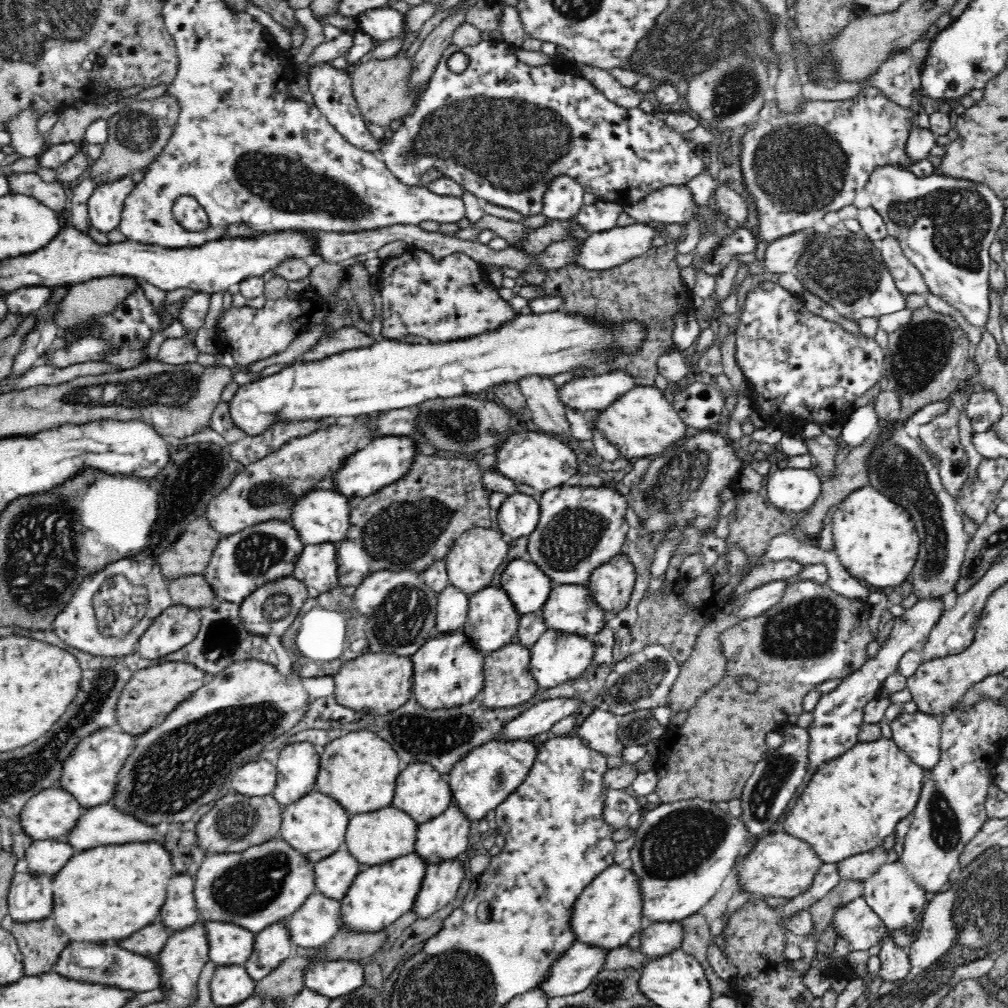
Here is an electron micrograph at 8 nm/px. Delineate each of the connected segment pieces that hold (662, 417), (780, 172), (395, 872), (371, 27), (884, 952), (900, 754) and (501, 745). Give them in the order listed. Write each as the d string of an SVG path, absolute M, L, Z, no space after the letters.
M655 384L638 385L624 398L618 398L610 408L600 411L602 414L598 420L587 421L587 423L590 428L594 425L602 429L604 437L608 437L618 447L621 457L626 459L649 458L650 456L656 458L688 438L688 424L674 410L667 393Z
M864 87L856 96L845 100L815 100L808 101L802 107L802 112L798 114L788 114L784 116L775 105L775 100L770 93L768 96L768 102L764 109L758 114L758 117L748 126L746 133L741 136L740 146L740 166L742 168L742 174L744 177L744 186L746 190L753 196L756 204L758 223L759 223L759 236L762 237L768 244L772 243L779 236L793 233L794 231L811 229L821 224L827 212L836 212L854 203L855 196L861 191L866 189L869 184L872 172L876 171L876 168L882 168L884 166L892 166L892 164L898 165L900 161L904 159L905 144L907 138L911 132L911 129L916 125L916 113L917 110L911 108L900 107L900 104L896 104L888 98L877 87Z
M415 850L406 856L364 868L352 882L348 894L340 899L344 913L344 926L340 930L350 927L356 931L377 931L412 911L426 878L428 865L428 861Z
M376 8L368 10L358 16L360 29L370 34L377 44L394 40L394 38L406 38L408 32L404 32L404 13L394 8Z
M893 937L881 945L878 957L881 962L879 973L886 982L904 980L910 974L909 954L895 944Z
M892 739L860 742L840 756L824 762L813 773L804 792L796 800L794 808L784 818L784 831L808 841L825 863L840 863L851 856L868 852L880 846L884 838L894 832L896 824L914 810L921 794L923 772L924 769Z
M532 738L522 740L491 740L487 744L472 748L464 758L453 764L447 774L453 790L454 804L456 804L470 820L485 818L491 810L500 807L504 800L517 792L520 784L534 766L536 756L540 754L540 744Z

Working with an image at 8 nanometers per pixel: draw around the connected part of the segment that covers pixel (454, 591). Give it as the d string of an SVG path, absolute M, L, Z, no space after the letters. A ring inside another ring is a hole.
M450 583L438 594L436 631L453 631L462 628L470 608L471 595Z

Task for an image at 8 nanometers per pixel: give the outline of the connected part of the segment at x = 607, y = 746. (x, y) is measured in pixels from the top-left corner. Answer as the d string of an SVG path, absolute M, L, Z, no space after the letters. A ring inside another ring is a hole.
M596 709L577 728L577 736L604 756L622 756L626 745L618 737L619 718L610 711Z

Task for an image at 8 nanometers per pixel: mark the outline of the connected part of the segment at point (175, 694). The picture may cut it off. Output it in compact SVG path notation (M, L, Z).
M168 661L136 672L125 687L123 696L116 705L118 729L132 736L140 736L160 727L168 714L188 701L210 679L202 668L190 661Z

